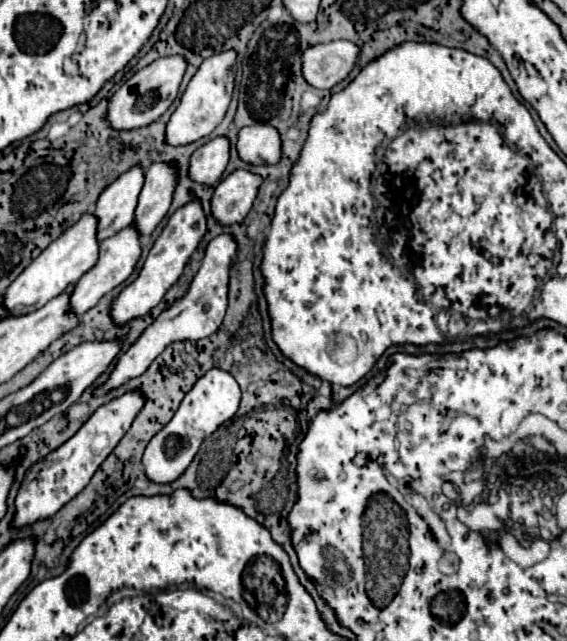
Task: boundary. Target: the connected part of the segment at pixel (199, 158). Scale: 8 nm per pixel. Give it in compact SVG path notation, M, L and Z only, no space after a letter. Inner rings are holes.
M216 137L202 147L198 147L190 155L190 165L188 165L188 177L196 183L202 185L214 185L222 177L228 159L230 159L230 143L226 137Z

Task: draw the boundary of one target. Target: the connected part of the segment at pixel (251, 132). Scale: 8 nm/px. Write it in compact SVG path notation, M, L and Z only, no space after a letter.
M270 125L242 127L236 151L244 163L276 165L280 161L280 135Z

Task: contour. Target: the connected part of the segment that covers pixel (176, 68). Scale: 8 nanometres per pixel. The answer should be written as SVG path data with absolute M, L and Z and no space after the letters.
M160 57L148 67L136 71L110 99L106 121L116 131L132 131L138 127L146 127L154 123L176 99L178 85L184 75L184 59L182 57Z

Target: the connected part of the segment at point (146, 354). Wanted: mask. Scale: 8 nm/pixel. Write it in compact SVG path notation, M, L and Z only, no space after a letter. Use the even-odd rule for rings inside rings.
M218 235L216 239L212 239L206 247L206 255L200 263L198 273L194 275L188 293L180 299L176 299L168 309L164 309L152 325L148 325L142 335L136 339L136 343L132 343L128 347L126 353L122 353L112 369L112 373L108 375L108 381L104 381L102 385L94 387L92 393L96 397L106 395L112 389L118 389L120 385L124 385L126 381L140 377L148 365L174 341L194 341L194 339L204 339L208 335L212 335L224 319L226 313L226 305L228 305L228 269L232 265L236 257L236 241L232 239L232 235Z

